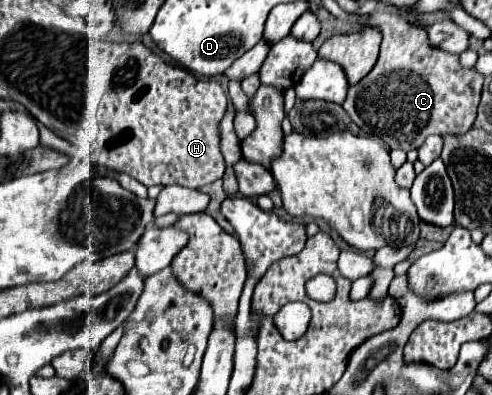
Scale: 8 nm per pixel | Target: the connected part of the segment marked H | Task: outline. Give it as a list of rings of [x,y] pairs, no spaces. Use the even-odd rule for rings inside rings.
[[[83,39],[83,125],[79,125],[79,133],[71,137],[71,145],[93,163],[97,159],[93,151],[97,151],[97,165],[123,171],[147,187],[177,183],[199,189],[209,185],[225,173],[225,161],[219,151],[219,123],[225,109],[227,95],[215,79],[199,77],[165,63],[141,41],[115,43]]]

